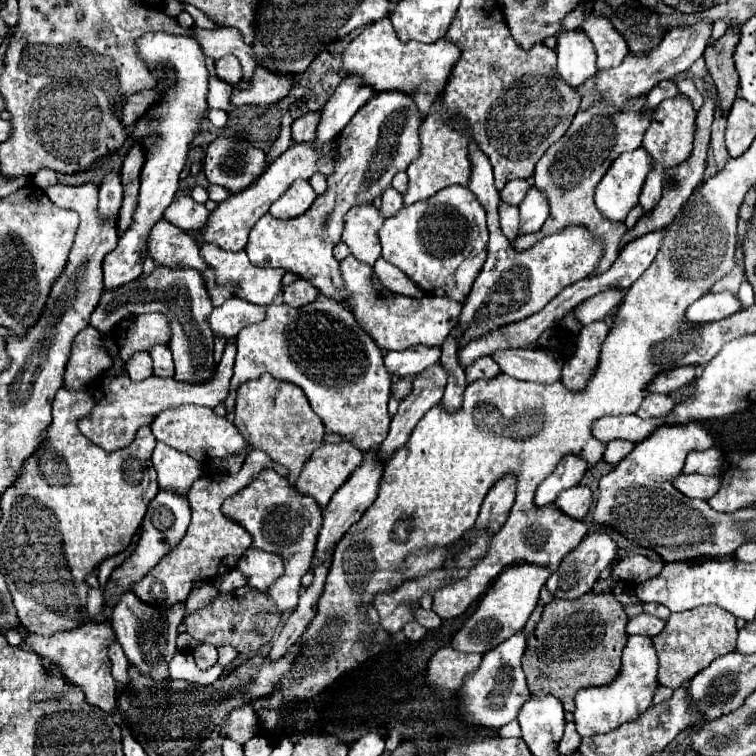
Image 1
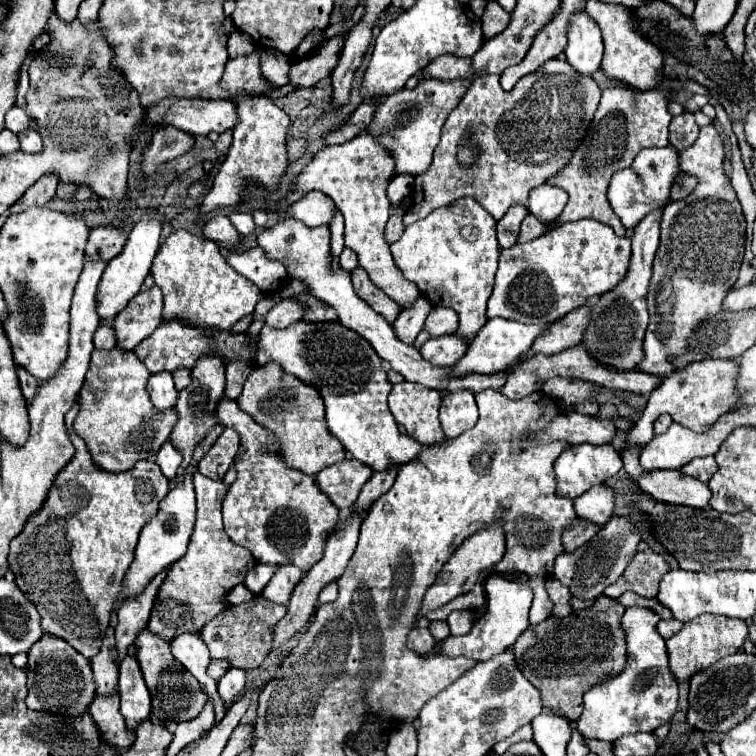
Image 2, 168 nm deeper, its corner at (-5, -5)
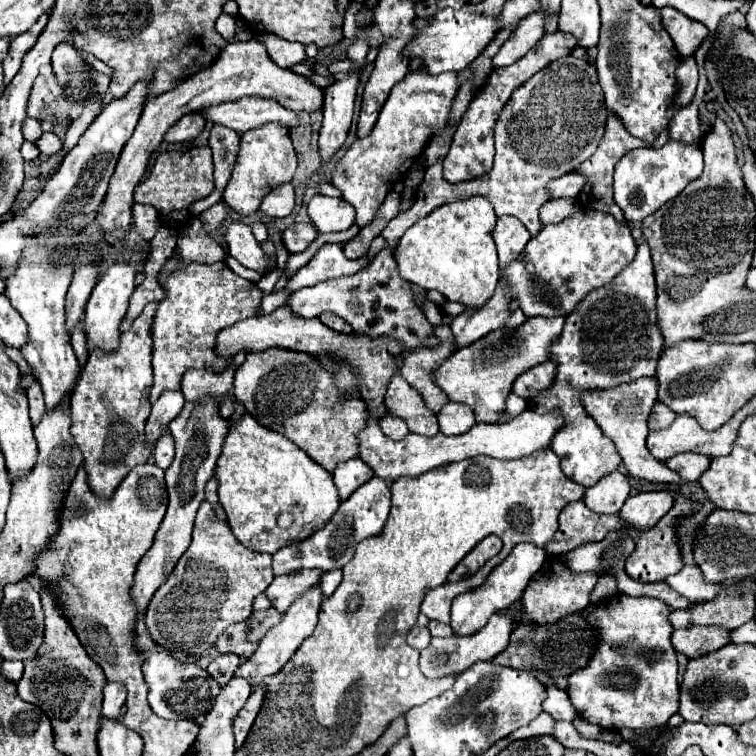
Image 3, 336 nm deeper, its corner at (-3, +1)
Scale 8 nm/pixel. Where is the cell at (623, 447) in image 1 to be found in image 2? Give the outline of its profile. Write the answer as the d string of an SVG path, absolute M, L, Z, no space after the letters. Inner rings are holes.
M703 359L699 363L691 363L683 369L673 371L669 377L663 377L659 387L651 391L643 415L627 433L627 445L645 447L653 439L653 423L661 413L675 413L675 423L681 423L695 433L705 433L739 401L737 373L739 363L735 359Z

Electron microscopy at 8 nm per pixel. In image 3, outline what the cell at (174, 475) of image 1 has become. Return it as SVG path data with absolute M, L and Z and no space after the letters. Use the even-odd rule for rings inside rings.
M169 431L163 433L161 441L157 441L155 449L153 449L153 459L155 463L161 467L161 469L167 469L173 461L173 455L175 455L175 445L173 445L173 437Z

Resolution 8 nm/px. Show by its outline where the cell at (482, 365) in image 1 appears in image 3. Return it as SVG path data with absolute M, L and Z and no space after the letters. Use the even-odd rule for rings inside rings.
M545 361L541 365L535 365L533 369L527 369L513 381L513 393L525 399L537 397L537 393L543 393L551 389L551 383L557 375L557 363L555 361Z

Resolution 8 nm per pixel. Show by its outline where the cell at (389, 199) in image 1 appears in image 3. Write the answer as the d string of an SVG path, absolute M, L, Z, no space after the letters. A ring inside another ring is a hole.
M385 241L385 247L359 273L299 289L289 295L287 307L291 309L291 313L299 317L317 317L323 311L331 311L343 317L357 333L367 333L369 337L391 335L403 341L405 347L419 345L433 331L433 325L415 307L407 281L403 281L397 273L397 265L393 259L393 251L389 249L389 241Z

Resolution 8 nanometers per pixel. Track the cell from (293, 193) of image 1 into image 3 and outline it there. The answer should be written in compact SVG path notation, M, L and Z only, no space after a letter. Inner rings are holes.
M315 195L307 205L307 213L319 233L345 231L355 223L355 209L345 199L337 197Z

